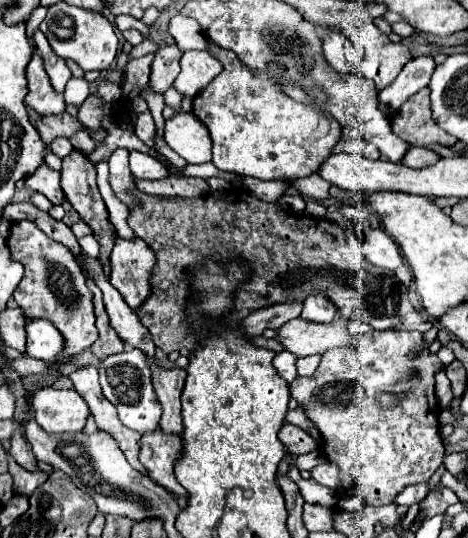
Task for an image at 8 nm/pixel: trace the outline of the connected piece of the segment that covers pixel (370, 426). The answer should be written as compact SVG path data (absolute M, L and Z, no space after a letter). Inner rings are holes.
M373 330L365 332L357 338L353 346L347 348L331 348L323 352L321 364L317 366L311 378L295 378L289 386L291 396L303 406L309 418L319 428L325 446L333 448L333 458L329 462L339 468L340 484L335 488L337 494L357 492L367 504L391 504L397 494L403 492L405 486L427 482L433 472L441 466L445 448L443 438L439 434L437 420L437 402L435 402L435 374L443 368L437 354L425 348L425 340L421 332L401 332L401 330ZM411 370L419 372L417 382L405 382L411 376ZM377 392L407 392L405 400L395 408L379 408L375 404ZM342 480L351 480L355 486L348 489Z

